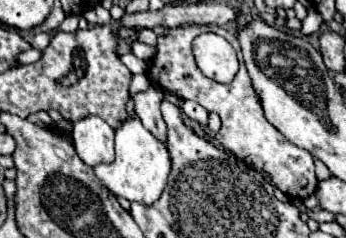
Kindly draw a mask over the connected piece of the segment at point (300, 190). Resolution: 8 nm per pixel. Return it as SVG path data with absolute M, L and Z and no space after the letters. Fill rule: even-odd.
M178 26L178 28L166 28L164 36L158 36L158 44L156 44L156 54L150 62L150 82L154 86L158 86L160 90L166 90L182 100L194 100L198 104L202 104L206 110L212 110L220 116L222 120L222 128L218 134L218 142L230 150L232 154L244 161L248 166L254 166L256 170L264 170L274 186L278 190L282 190L286 196L290 198L308 198L310 194L314 194L318 180L314 176L314 158L308 150L302 150L298 146L294 146L292 142L288 142L266 118L264 118L264 110L260 106L260 100L252 88L252 82L248 78L246 66L242 62L242 52L240 52L240 44L236 40L236 36L232 36L228 30L220 28L220 26ZM202 32L216 32L220 36L224 36L232 48L238 54L240 60L240 70L236 74L236 78L230 84L218 84L208 80L196 66L194 56L192 56L192 40L194 36L202 34Z

